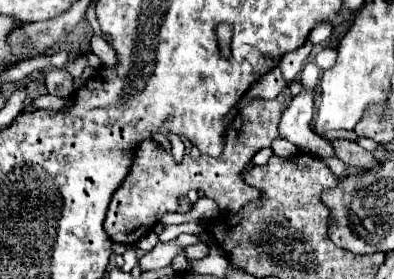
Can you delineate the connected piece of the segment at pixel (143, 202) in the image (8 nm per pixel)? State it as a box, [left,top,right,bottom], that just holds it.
[104,88,290,246]

